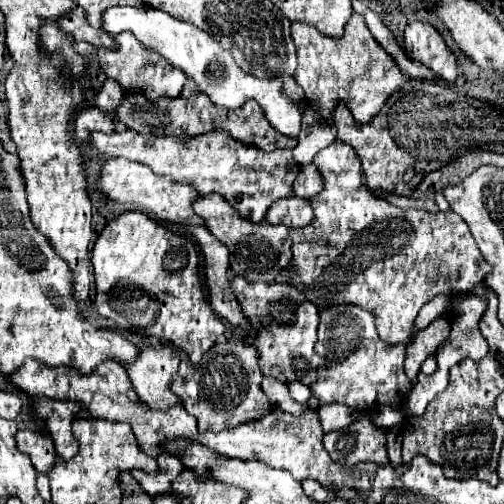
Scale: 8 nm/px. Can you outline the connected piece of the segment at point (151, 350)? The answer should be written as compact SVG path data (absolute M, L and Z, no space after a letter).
M144 347L130 367L126 367L138 397L156 411L166 411L182 399L178 399L170 389L170 379L178 373L180 353L172 347Z

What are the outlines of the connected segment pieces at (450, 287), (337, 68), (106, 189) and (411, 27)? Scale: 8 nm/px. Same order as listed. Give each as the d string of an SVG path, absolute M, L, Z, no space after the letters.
M336 141L314 157L314 165L324 177L322 193L310 199L314 219L308 227L292 229L292 267L296 271L294 285L306 299L320 309L334 303L358 303L376 315L378 333L386 343L408 343L414 319L422 305L434 295L468 293L474 285L482 283L488 273L488 263L480 255L478 245L466 223L448 213L428 213L420 209L400 209L376 197L362 181L360 159L350 145Z
M352 13L344 37L330 39L310 25L292 23L292 39L298 49L298 69L294 79L304 89L306 101L312 103L324 119L330 119L336 103L342 101L358 123L368 123L382 109L390 93L402 89L406 83L392 55L376 43L358 13Z
M122 157L110 159L104 163L98 189L114 201L128 203L128 207L138 209L138 211L146 211L146 215L156 221L170 221L170 223L180 223L180 225L204 225L204 219L200 219L192 209L192 203L198 197L194 187L186 183L176 183L170 177L156 175L152 173L148 165L134 163Z
M422 21L408 23L404 29L404 45L412 59L432 69L446 83L454 83L458 75L456 59L432 25Z

